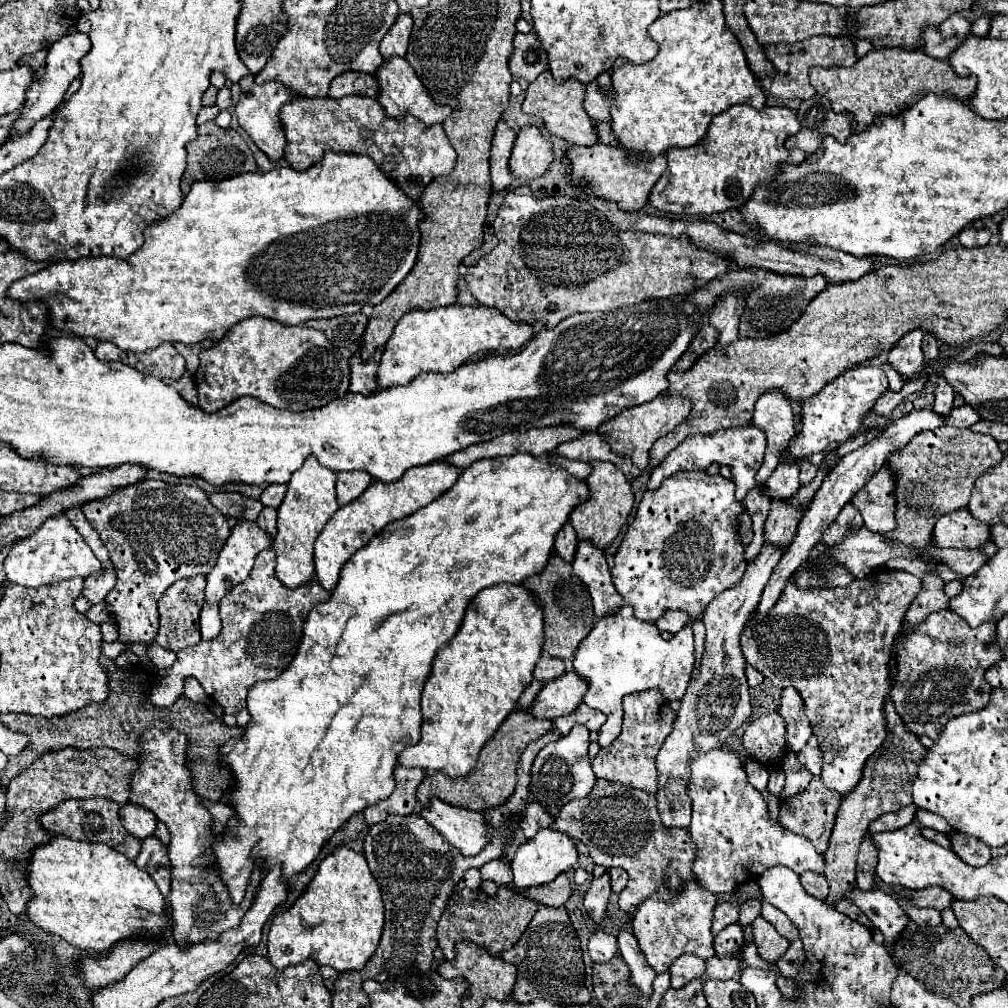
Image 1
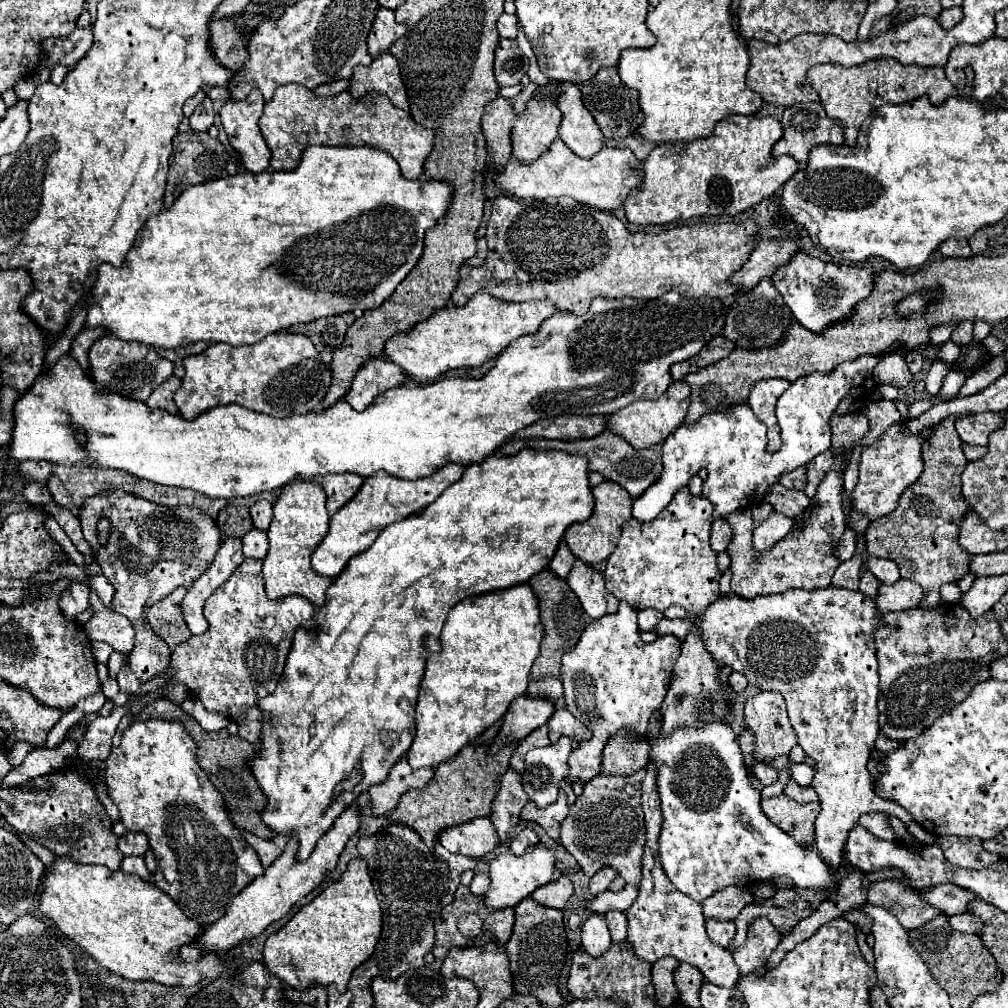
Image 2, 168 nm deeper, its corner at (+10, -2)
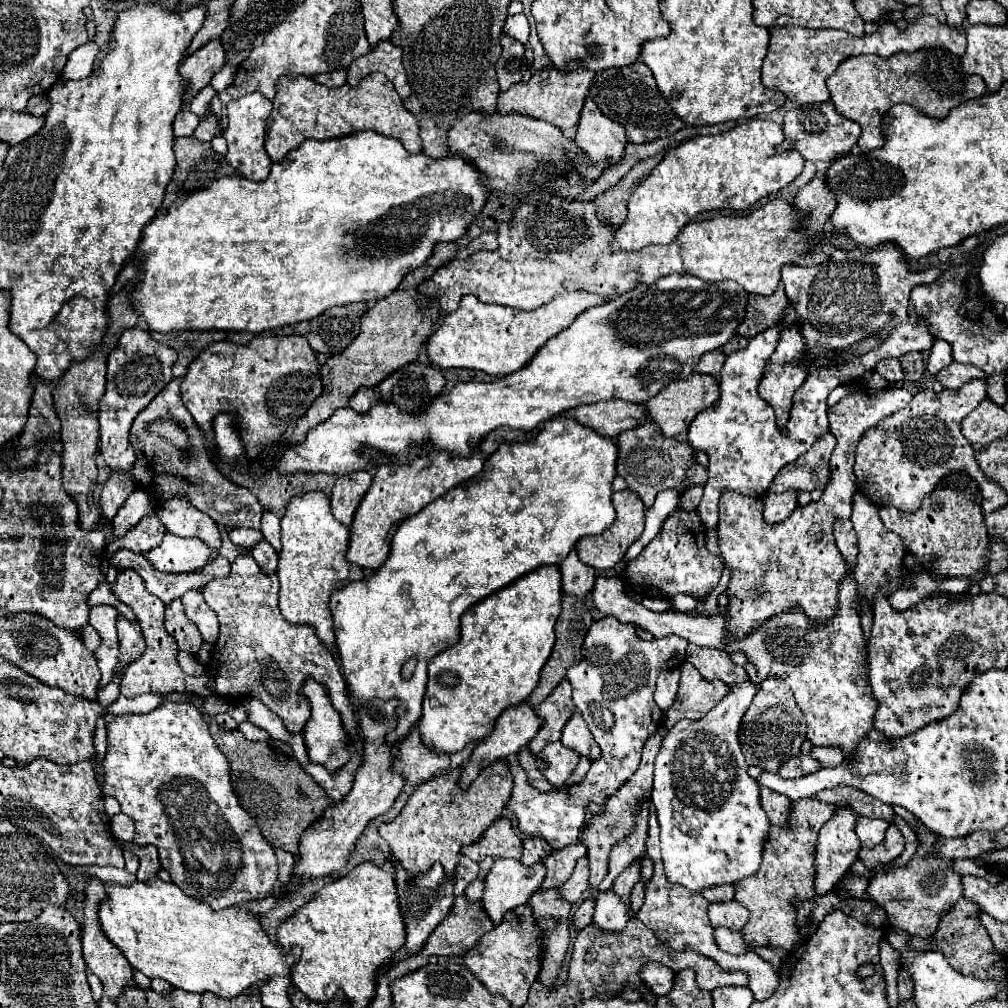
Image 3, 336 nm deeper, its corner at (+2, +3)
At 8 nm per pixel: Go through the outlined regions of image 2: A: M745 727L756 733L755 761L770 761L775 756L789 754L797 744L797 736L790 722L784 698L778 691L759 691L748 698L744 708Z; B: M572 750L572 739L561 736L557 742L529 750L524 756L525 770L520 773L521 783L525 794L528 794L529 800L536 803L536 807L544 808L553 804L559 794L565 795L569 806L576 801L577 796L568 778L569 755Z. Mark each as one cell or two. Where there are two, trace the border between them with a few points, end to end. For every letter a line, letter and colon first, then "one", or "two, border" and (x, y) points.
A: one
B: one

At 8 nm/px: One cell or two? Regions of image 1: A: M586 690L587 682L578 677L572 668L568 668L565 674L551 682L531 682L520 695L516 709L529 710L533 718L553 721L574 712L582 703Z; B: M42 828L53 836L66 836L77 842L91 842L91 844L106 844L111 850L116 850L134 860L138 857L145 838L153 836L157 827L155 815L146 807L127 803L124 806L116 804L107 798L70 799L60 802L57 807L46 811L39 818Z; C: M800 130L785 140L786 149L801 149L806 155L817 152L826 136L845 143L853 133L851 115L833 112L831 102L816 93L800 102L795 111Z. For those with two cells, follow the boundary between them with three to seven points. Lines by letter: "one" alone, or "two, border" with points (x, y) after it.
A: two, border (543, 683), (533, 698), (529, 709)
B: two, border (120, 807), (118, 814), (121, 824), (141, 841)
C: one

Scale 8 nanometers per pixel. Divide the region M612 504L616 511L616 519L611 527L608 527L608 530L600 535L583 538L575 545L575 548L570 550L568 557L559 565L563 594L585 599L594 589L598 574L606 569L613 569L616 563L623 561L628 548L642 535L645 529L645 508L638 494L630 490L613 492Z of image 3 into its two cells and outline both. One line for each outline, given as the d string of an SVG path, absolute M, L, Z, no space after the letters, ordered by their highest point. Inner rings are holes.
M630 490L613 492L612 504L616 511L616 519L611 527L608 527L608 530L600 533L600 535L583 538L575 545L578 558L586 566L596 569L599 574L606 569L613 569L616 563L623 561L628 548L639 539L645 529L645 508L637 493Z
M575 548L570 550L568 557L559 565L562 575L562 591L566 595L574 595L576 598L585 599L594 589L598 572L588 567L578 558Z

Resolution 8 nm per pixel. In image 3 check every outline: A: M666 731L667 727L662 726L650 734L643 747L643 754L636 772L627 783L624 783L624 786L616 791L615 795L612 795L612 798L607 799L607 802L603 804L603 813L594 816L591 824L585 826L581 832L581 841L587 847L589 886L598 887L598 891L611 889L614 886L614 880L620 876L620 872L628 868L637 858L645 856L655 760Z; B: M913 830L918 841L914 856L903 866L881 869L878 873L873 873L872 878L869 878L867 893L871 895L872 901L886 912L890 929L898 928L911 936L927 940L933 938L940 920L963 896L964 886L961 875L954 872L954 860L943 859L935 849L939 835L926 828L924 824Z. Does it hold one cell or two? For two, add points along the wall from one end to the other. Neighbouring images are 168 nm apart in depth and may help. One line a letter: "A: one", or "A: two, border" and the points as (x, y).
A: two, border (649, 799), (645, 799), (639, 805), (628, 833), (609, 850), (607, 874), (597, 886)
B: one

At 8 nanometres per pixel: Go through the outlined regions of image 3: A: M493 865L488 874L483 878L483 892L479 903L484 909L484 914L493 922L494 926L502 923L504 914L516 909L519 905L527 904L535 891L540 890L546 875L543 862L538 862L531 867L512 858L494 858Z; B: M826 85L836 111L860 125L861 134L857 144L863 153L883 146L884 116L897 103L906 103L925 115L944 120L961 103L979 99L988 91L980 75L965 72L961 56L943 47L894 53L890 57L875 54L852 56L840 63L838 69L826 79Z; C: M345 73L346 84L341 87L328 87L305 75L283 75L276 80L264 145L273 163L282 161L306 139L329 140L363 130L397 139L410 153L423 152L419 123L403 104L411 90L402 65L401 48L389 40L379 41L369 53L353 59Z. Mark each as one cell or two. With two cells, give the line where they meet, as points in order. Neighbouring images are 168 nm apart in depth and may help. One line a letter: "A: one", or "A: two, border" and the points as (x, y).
A: one
B: one
C: two, border (346, 84), (354, 85), (366, 74), (378, 71), (388, 79), (395, 92), (402, 99)

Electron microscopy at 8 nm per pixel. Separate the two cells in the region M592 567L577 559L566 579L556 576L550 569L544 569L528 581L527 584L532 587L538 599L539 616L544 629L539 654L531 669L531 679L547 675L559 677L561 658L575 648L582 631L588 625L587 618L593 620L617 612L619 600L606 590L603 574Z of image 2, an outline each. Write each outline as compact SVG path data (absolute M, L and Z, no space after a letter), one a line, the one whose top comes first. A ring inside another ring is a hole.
M575 560L566 583L580 599L584 613L593 620L617 612L619 600L606 590L603 574L592 567Z
M550 569L535 574L527 584L532 587L538 599L539 616L544 629L544 637L541 640L539 654L533 662L530 678L537 679L547 675L559 677L561 658L575 648L582 631L588 625L587 614L584 613L580 599L572 592L566 579L556 576Z

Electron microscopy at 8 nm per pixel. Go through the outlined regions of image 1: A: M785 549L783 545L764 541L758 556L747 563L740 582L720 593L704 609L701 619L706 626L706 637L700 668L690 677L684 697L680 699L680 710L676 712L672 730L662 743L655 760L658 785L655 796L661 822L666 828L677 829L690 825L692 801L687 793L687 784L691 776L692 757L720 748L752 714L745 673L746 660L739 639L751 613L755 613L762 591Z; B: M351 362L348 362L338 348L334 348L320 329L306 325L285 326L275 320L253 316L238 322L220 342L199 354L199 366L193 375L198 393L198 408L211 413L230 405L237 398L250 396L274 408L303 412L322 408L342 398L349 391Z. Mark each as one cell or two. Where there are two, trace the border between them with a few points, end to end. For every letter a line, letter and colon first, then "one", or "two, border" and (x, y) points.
A: one
B: one

